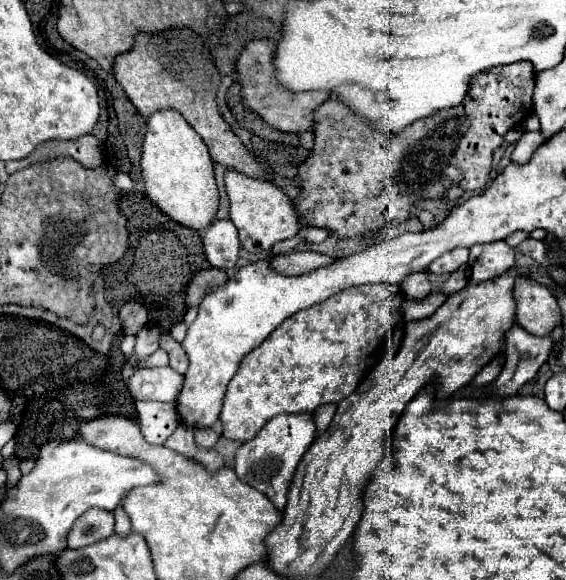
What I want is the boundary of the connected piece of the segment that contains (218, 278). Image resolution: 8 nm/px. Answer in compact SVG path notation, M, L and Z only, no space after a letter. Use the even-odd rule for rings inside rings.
M206 268L206 270L198 270L194 274L194 278L188 282L186 288L186 304L188 306L198 306L202 302L202 298L216 286L224 284L226 272L220 268Z

